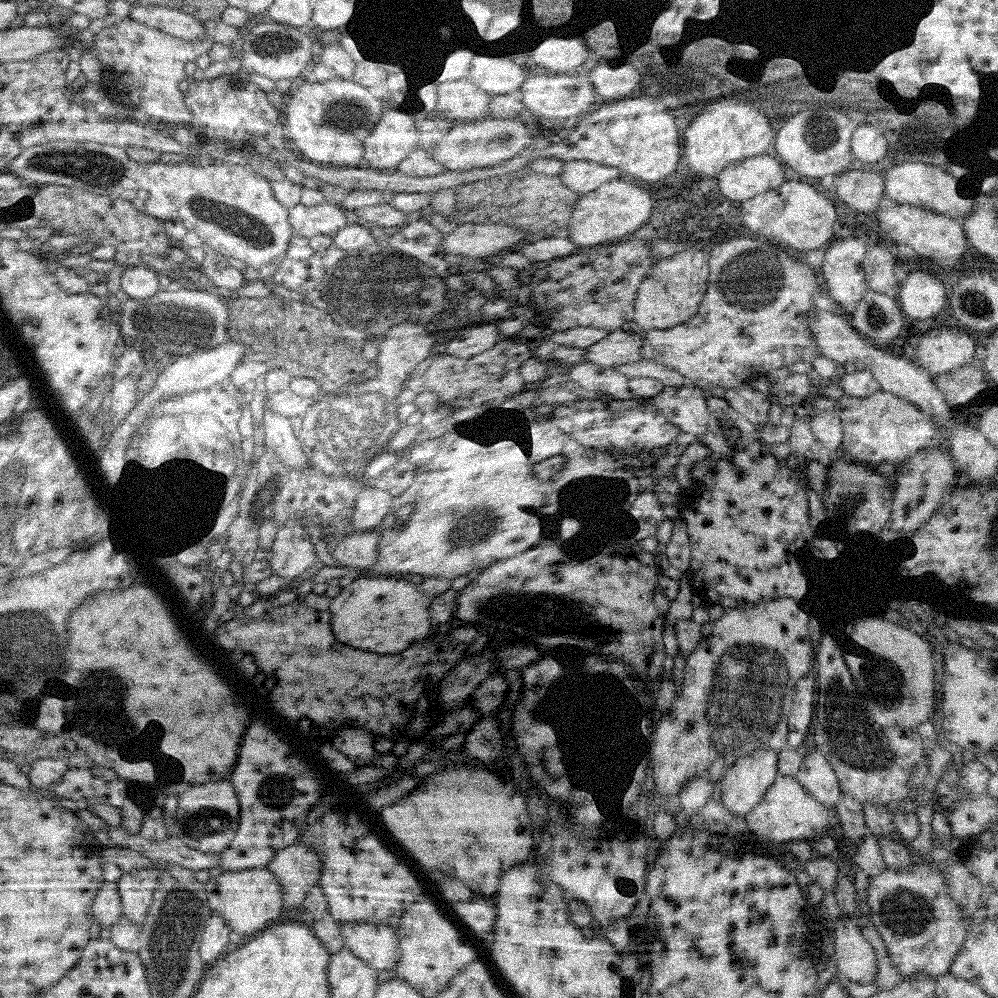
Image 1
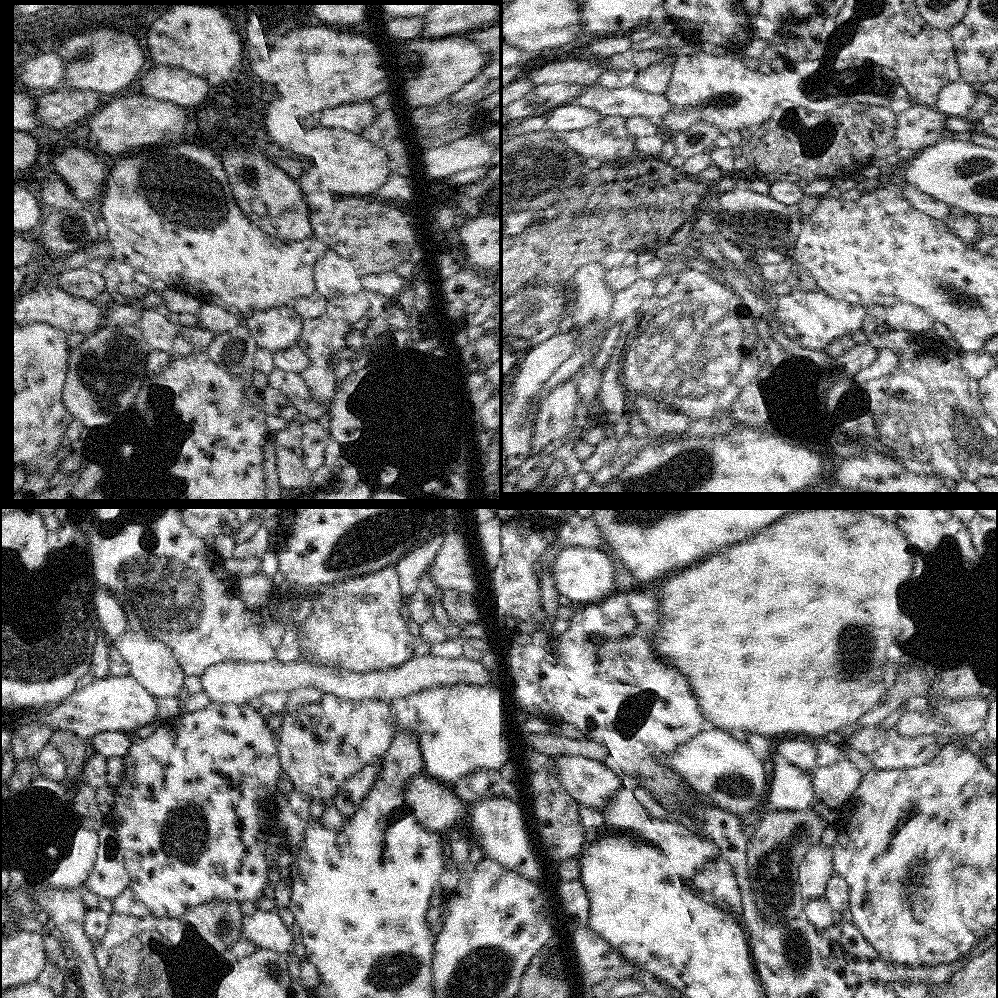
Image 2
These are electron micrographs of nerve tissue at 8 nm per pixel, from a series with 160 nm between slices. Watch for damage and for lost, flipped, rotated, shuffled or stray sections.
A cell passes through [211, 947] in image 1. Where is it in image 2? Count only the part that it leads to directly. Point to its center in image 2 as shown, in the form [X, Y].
[718, 880]

